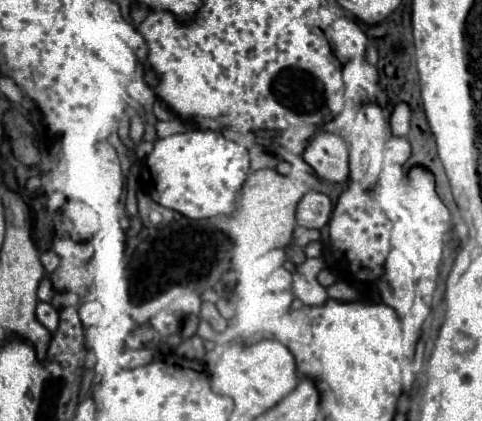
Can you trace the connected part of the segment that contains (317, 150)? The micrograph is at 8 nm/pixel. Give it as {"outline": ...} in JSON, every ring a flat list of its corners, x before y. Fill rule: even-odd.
{"outline":[[317,132,303,154,305,162,327,182,347,182,349,180,349,160,347,160,347,144,343,138]]}

